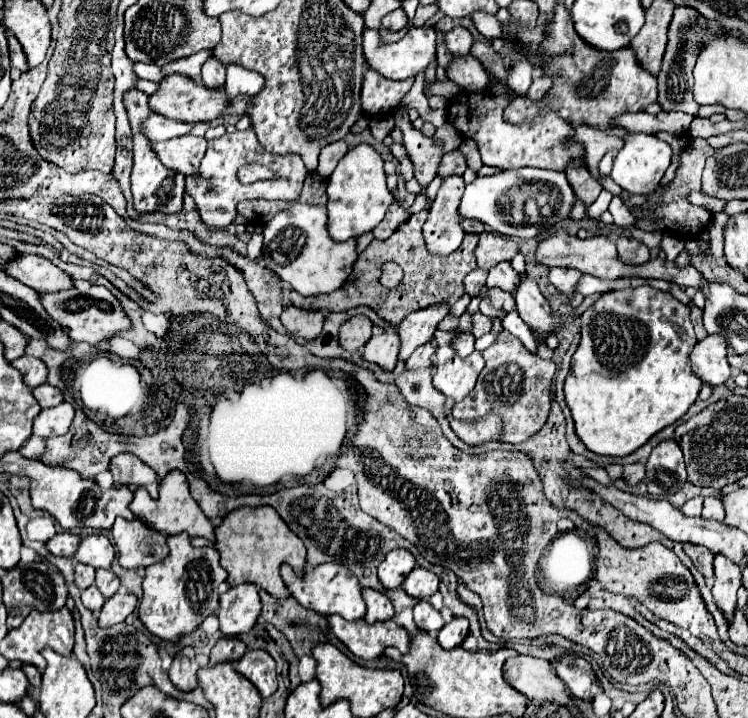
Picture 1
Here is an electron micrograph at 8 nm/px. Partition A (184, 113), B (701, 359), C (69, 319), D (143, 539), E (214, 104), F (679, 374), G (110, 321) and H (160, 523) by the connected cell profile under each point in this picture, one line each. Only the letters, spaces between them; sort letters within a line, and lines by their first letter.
A E
B
C G
D
F
H

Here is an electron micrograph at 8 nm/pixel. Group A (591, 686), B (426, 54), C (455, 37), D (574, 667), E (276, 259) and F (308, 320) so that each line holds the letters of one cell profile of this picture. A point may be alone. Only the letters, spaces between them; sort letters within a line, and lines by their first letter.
A D
B
C
E
F

